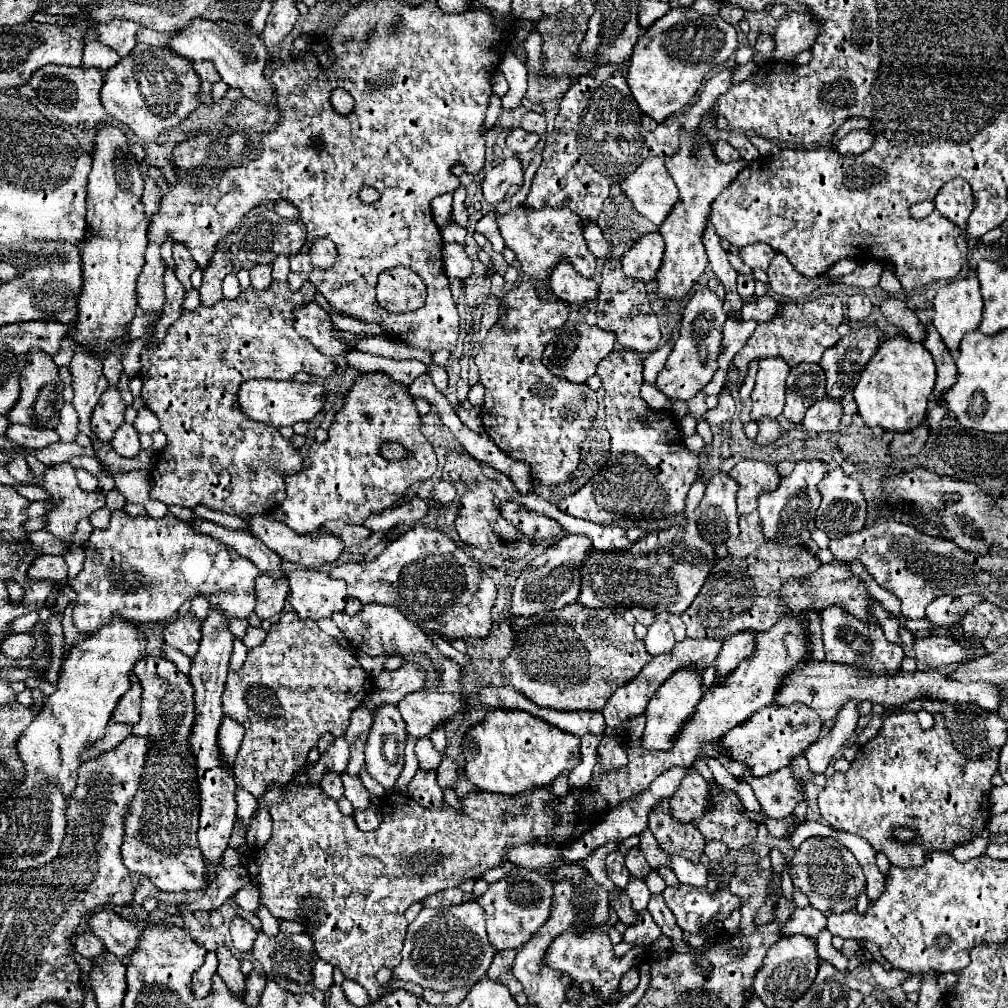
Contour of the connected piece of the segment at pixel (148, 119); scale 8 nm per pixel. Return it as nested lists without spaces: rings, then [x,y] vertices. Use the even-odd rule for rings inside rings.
[[[136,44],[126,58],[104,72],[100,98],[112,118],[126,124],[138,138],[152,140],[164,130],[178,126],[192,110],[198,108],[196,94],[200,94],[200,90],[200,78],[192,70],[192,62],[188,58],[148,44]]]

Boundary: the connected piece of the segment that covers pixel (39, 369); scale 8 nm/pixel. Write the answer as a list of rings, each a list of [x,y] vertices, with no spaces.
[[[40,348],[28,350],[26,356],[26,368],[22,370],[20,376],[20,400],[16,402],[16,408],[8,412],[8,422],[10,424],[26,424],[26,426],[56,426],[58,424],[58,414],[62,410],[64,398],[64,382],[58,376],[58,366],[54,364],[52,356],[46,352],[40,352]]]

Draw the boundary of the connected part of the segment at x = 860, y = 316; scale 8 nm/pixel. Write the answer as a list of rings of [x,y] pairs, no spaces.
[[[854,294],[848,298],[848,318],[852,322],[860,322],[868,318],[870,312],[872,312],[872,302],[864,294]]]

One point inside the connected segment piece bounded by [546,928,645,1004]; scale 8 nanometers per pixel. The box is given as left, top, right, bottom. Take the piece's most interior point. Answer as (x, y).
(588, 957)

